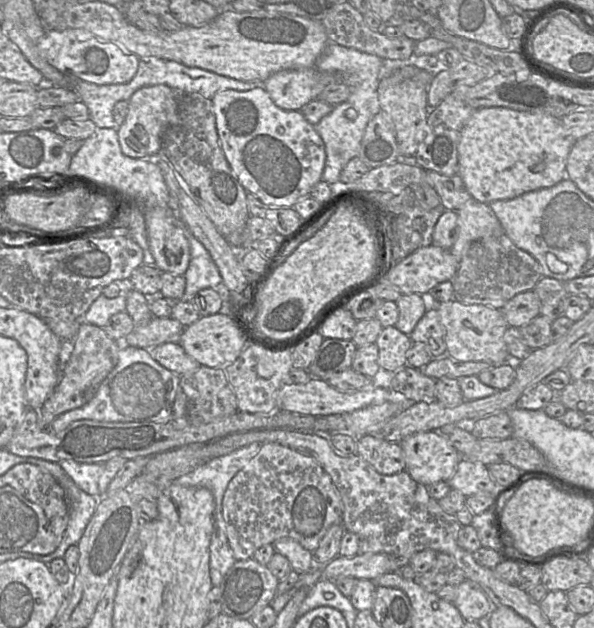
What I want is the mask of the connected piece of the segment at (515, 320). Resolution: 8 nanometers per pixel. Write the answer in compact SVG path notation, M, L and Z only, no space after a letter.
M534 290L521 292L501 309L509 326L521 327L540 315L540 300Z

